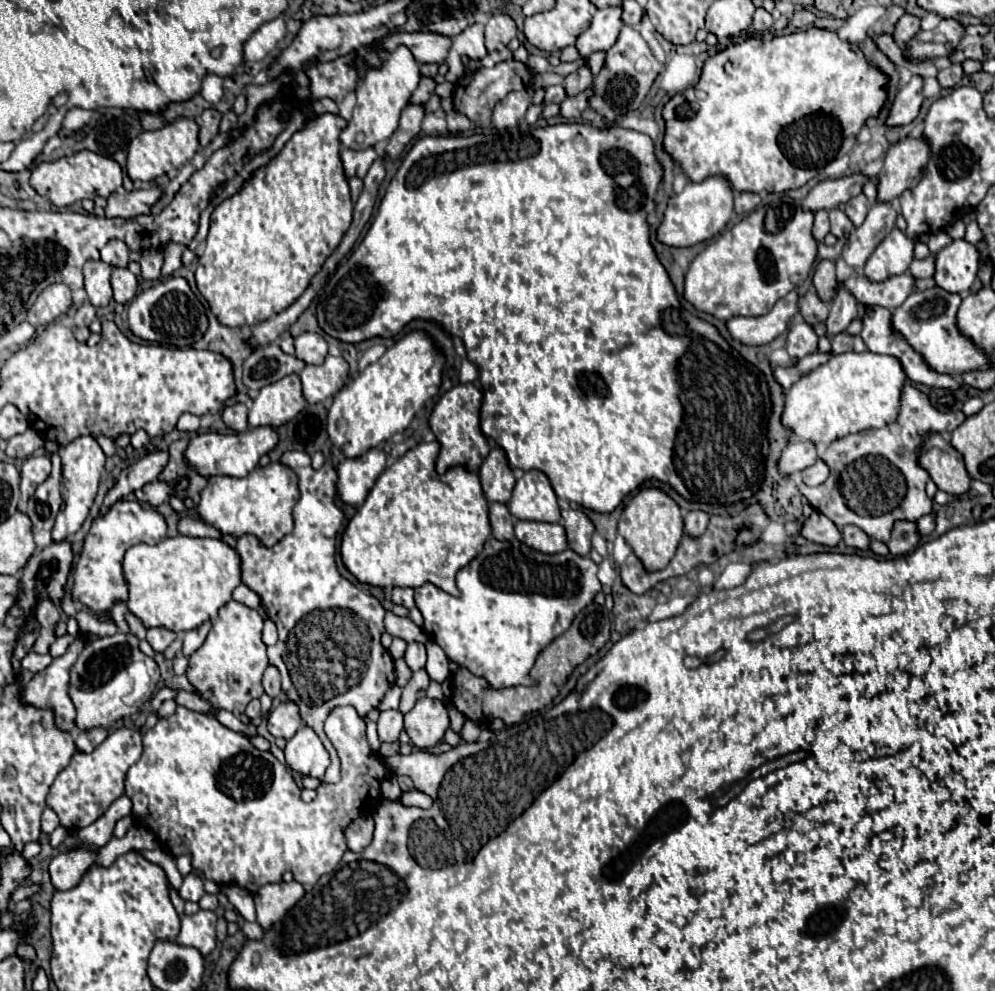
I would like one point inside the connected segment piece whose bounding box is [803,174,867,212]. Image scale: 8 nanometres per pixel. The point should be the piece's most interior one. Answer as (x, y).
(830, 193)

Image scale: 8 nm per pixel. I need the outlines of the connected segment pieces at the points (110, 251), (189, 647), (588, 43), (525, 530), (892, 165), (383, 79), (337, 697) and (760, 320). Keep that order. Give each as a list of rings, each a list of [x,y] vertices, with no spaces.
[[[109,240],[105,248],[101,248],[101,260],[111,266],[125,268],[129,262],[129,248],[123,240]]]
[[[207,620],[199,628],[195,628],[191,632],[185,632],[185,638],[183,638],[183,652],[185,652],[185,656],[191,656],[205,642],[209,630],[211,630],[211,622]]]
[[[609,6],[609,8],[599,8],[593,14],[591,26],[577,38],[577,50],[581,56],[589,56],[597,50],[609,50],[615,42],[617,36],[623,28],[621,20],[621,6]]]
[[[515,522],[515,536],[523,544],[545,552],[557,554],[567,548],[565,528],[561,524],[547,524],[547,522]]]
[[[905,138],[893,144],[877,174],[877,202],[891,202],[903,190],[913,188],[921,180],[927,160],[929,146],[923,138]]]
[[[397,46],[397,50],[391,52],[389,58],[383,60],[379,68],[369,68],[363,84],[357,86],[355,90],[357,106],[347,128],[341,132],[341,144],[351,150],[361,150],[387,140],[397,130],[401,110],[409,104],[409,98],[417,88],[419,78],[421,78],[419,64],[417,60],[413,60],[413,54],[405,46]]]
[[[285,452],[281,456],[281,464],[289,466],[299,478],[301,498],[293,508],[295,528],[271,548],[261,546],[259,540],[251,534],[241,536],[237,540],[237,552],[241,556],[243,584],[247,584],[251,590],[255,590],[261,596],[263,608],[267,610],[269,618],[275,622],[279,630],[277,644],[267,648],[269,664],[281,672],[283,690],[287,698],[299,706],[301,720],[317,732],[317,736],[323,740],[325,748],[331,754],[331,766],[327,768],[323,780],[339,782],[339,756],[323,730],[323,722],[327,720],[333,706],[353,706],[357,714],[365,718],[373,708],[379,706],[385,692],[395,684],[393,658],[381,646],[381,634],[385,632],[383,626],[385,610],[375,596],[355,588],[349,580],[345,580],[337,572],[335,546],[337,546],[337,532],[343,524],[343,512],[335,504],[335,480],[337,480],[335,468],[325,462],[321,470],[313,470],[311,456],[305,452]]]
[[[789,292],[783,296],[769,314],[757,318],[731,318],[727,322],[727,330],[733,340],[745,346],[763,346],[773,342],[779,334],[787,330],[787,322],[797,312],[797,292]]]

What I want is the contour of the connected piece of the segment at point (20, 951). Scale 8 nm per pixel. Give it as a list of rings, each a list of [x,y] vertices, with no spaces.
[[[21,942],[21,944],[17,946],[17,952],[15,952],[15,956],[23,958],[25,962],[35,962],[35,958],[37,958],[37,954],[35,954],[35,948],[33,948],[31,944],[27,944],[27,942]]]

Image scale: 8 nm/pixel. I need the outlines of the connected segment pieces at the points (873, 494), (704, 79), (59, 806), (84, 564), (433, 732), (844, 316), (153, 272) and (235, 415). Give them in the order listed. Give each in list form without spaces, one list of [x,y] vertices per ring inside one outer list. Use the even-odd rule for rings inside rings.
[[[905,384],[897,420],[885,428],[863,430],[833,442],[829,450],[819,454],[819,458],[831,470],[829,478],[815,488],[799,484],[799,490],[809,504],[817,512],[831,518],[837,528],[853,524],[859,526],[869,538],[887,544],[897,520],[917,522],[921,516],[931,514],[933,500],[925,494],[925,482],[929,474],[919,468],[915,460],[921,440],[927,436],[927,432],[951,434],[963,420],[965,416],[961,410],[939,412],[929,404],[929,398],[923,392],[911,384]],[[907,492],[909,500],[905,500]]]
[[[809,28],[805,32],[795,32],[795,34],[787,34],[787,36],[775,36],[771,40],[759,40],[759,38],[749,38],[741,44],[729,46],[721,52],[717,52],[715,56],[711,56],[701,72],[701,78],[695,86],[687,88],[683,94],[673,96],[665,106],[663,106],[663,120],[665,120],[665,138],[663,138],[663,148],[665,152],[681,164],[683,172],[687,174],[687,178],[691,182],[701,182],[709,176],[725,176],[731,184],[733,190],[739,192],[785,192],[791,188],[801,188],[805,182],[809,182],[811,178],[817,176],[817,172],[831,162],[837,156],[849,154],[851,148],[855,146],[855,136],[859,132],[859,128],[865,124],[865,120],[869,116],[877,116],[879,110],[883,108],[885,100],[887,100],[887,92],[885,86],[887,84],[887,76],[883,72],[879,72],[877,68],[873,68],[863,52],[853,46],[851,42],[843,42],[837,38],[835,32],[829,30],[819,30],[819,28]]]
[[[115,730],[105,738],[103,744],[99,744],[91,754],[77,752],[69,766],[55,778],[49,794],[47,794],[47,806],[53,808],[61,820],[61,826],[67,830],[81,830],[89,824],[93,824],[97,818],[105,814],[105,810],[111,806],[115,798],[123,794],[123,782],[125,772],[131,764],[135,764],[141,756],[141,734],[139,730]]]
[[[117,502],[105,516],[93,520],[85,536],[83,550],[73,570],[75,586],[73,596],[95,612],[107,612],[115,600],[127,600],[127,584],[123,578],[121,562],[125,552],[135,544],[157,544],[165,538],[167,524],[155,508],[143,508],[139,502]]]
[[[421,698],[415,708],[405,714],[405,732],[417,748],[433,748],[443,740],[449,718],[443,702]]]
[[[839,288],[837,296],[831,302],[827,318],[827,336],[835,338],[837,334],[845,332],[855,318],[857,318],[857,300],[845,288]]]
[[[145,250],[141,254],[141,276],[147,282],[157,282],[161,278],[163,266],[163,250]]]
[[[237,402],[237,404],[233,404],[233,406],[225,406],[221,414],[223,414],[223,422],[225,422],[231,430],[235,430],[235,432],[245,432],[245,430],[249,428],[249,424],[247,424],[247,406],[241,404],[241,402]]]

